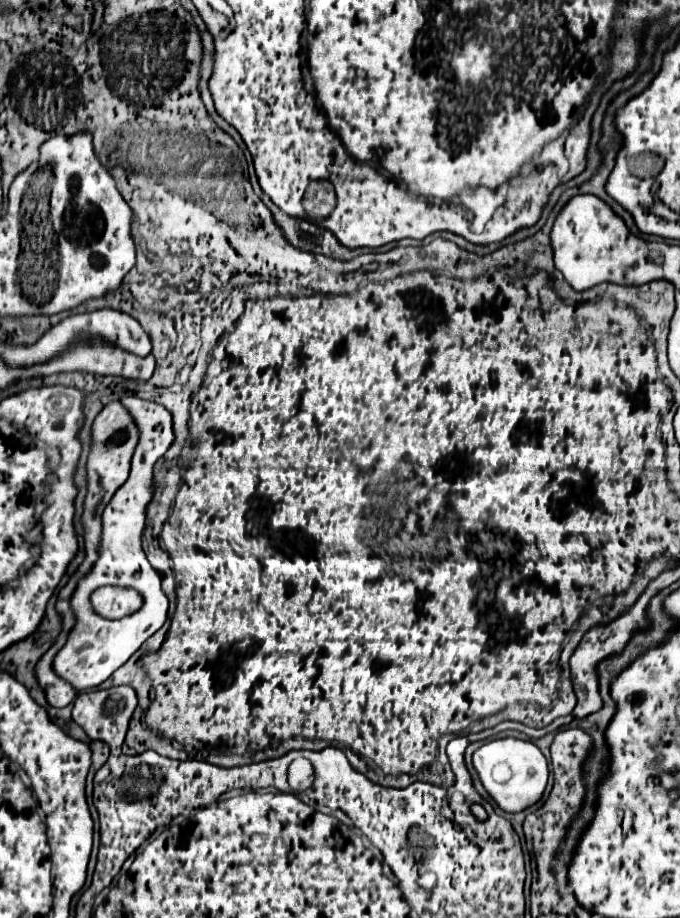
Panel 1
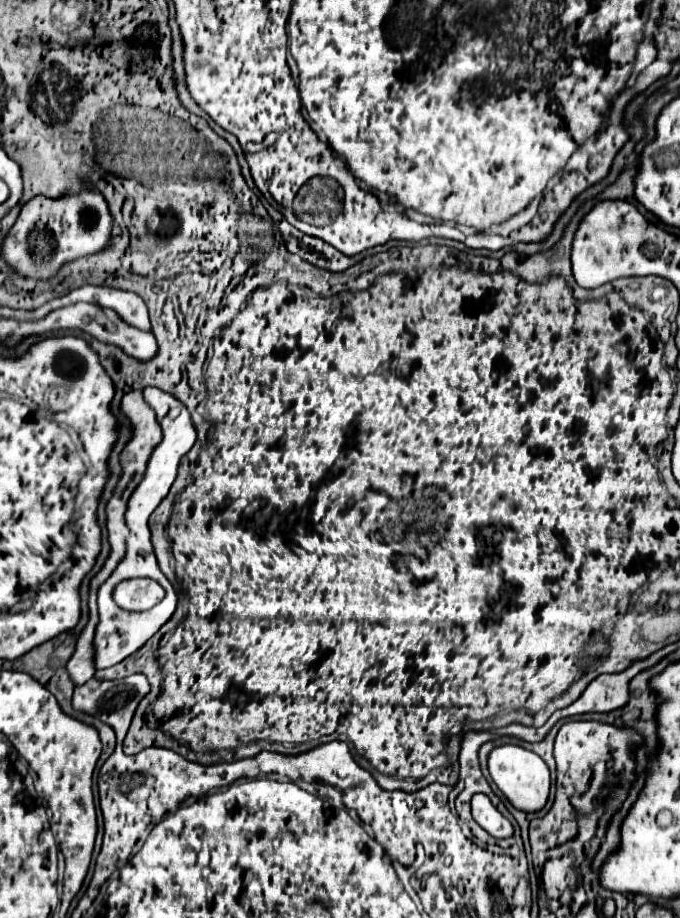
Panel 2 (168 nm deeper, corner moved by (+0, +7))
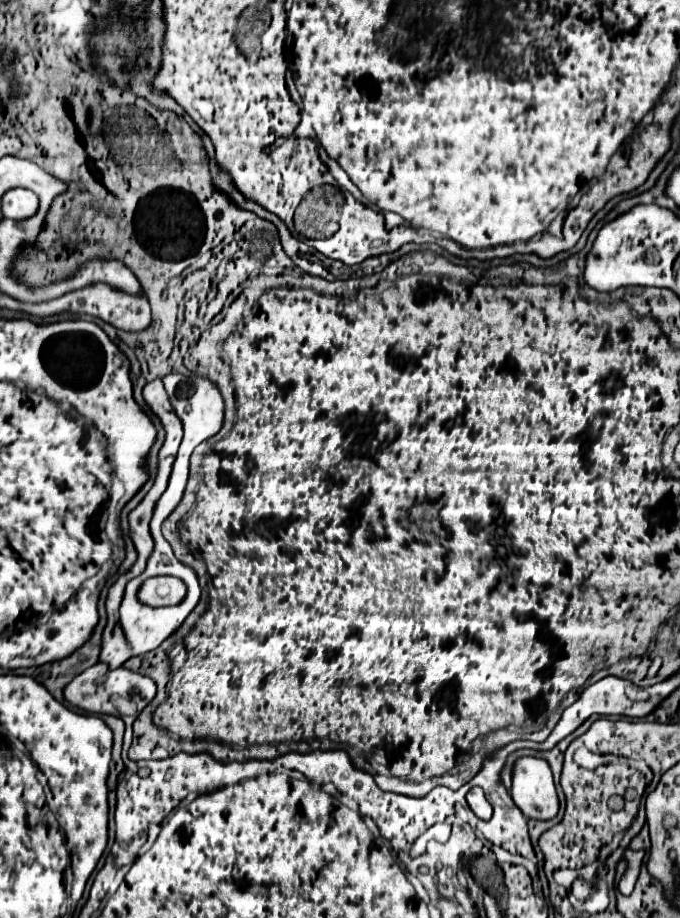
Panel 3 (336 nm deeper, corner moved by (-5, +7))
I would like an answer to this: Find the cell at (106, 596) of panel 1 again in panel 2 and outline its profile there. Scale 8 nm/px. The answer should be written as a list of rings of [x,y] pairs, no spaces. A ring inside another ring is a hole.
[[[126,579],[116,585],[112,591],[112,599],[116,605],[128,611],[146,611],[160,603],[164,597],[164,589],[152,579]]]

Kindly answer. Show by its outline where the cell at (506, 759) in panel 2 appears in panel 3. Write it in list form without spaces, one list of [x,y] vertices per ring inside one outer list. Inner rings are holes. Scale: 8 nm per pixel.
[[[521,757],[515,763],[511,795],[527,819],[547,821],[559,811],[553,775],[545,759]]]

